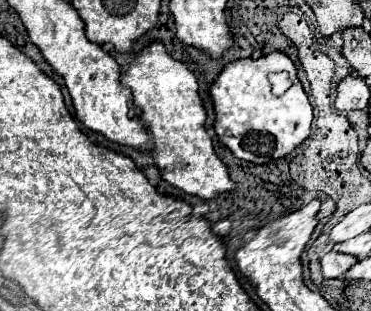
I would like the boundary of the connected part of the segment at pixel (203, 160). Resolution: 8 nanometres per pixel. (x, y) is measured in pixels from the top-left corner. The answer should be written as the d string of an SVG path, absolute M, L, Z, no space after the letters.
M150 41L134 55L134 59L124 67L120 83L130 87L134 105L142 109L140 121L152 137L150 155L160 169L162 179L184 193L202 199L210 199L236 187L224 163L216 157L212 139L204 129L206 111L198 97L198 81L194 73L184 63L176 61L160 41Z

